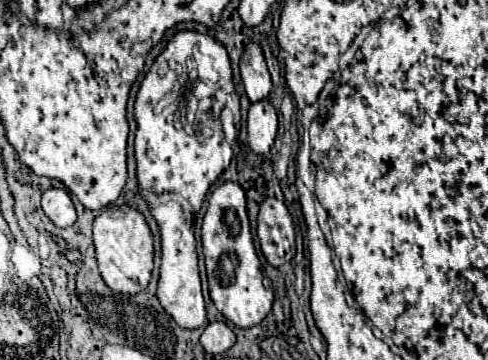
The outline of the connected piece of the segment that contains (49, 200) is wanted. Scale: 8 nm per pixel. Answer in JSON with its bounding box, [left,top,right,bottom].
[42,189,76,227]

